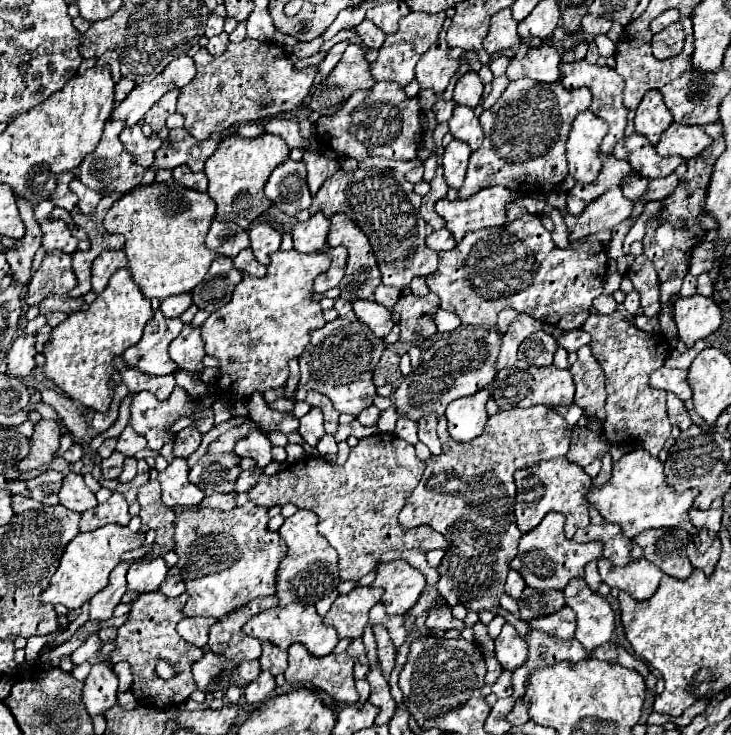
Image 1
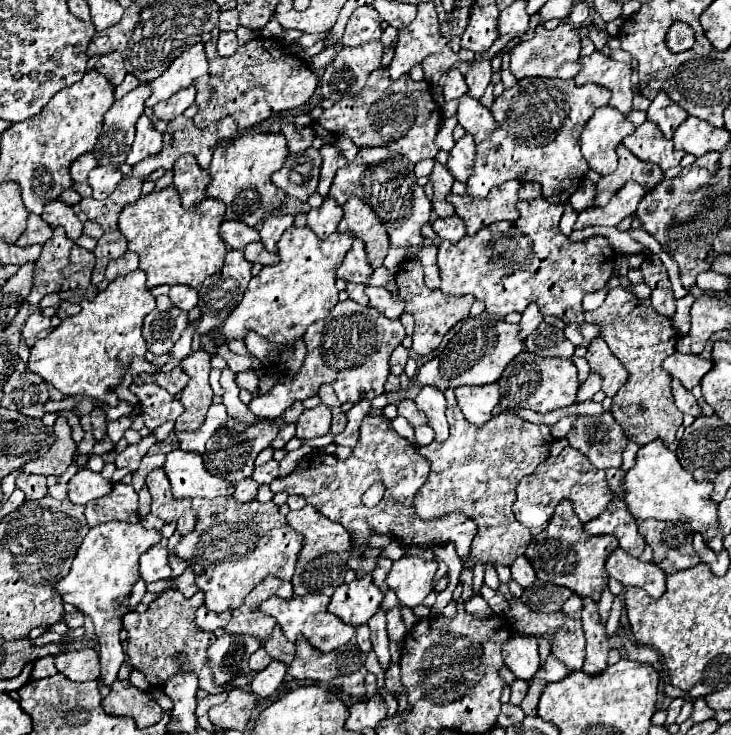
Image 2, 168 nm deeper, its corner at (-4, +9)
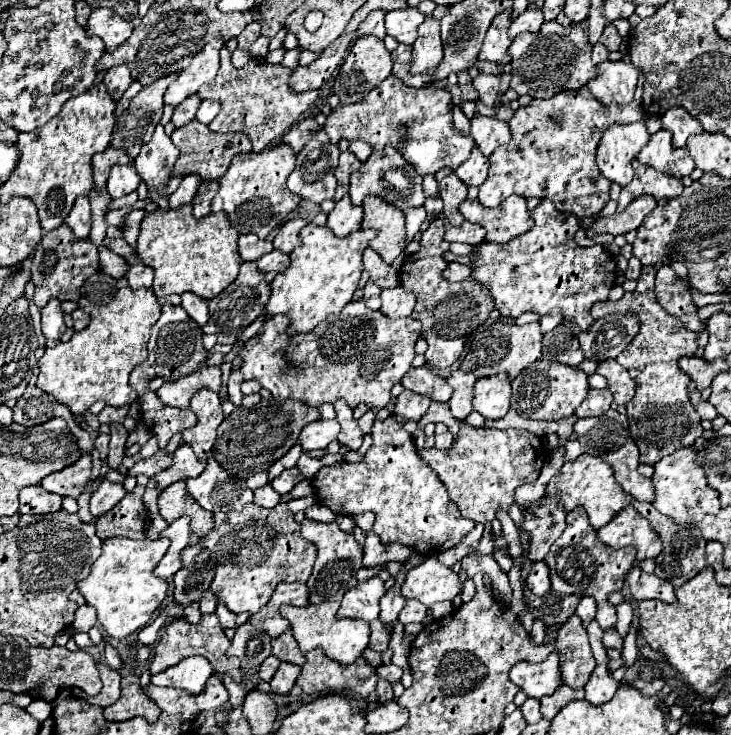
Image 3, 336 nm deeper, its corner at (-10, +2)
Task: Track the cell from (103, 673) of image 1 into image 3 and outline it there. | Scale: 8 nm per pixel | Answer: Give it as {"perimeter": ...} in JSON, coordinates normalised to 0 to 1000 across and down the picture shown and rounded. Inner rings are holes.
{"perimeter":[[[174,731],[141,733],[141,752],[124,769],[124,780],[105,796],[105,804],[116,812],[119,823],[133,829],[133,845],[141,859],[155,869],[168,869],[196,856],[209,831],[226,815],[228,790],[209,785],[209,774],[231,744],[231,733],[193,733],[182,736]]]}

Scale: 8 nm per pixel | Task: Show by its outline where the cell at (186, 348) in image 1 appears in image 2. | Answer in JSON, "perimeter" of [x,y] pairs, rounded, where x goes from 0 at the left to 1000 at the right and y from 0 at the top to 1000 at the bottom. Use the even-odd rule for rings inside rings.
{"perimeter":[[[269,476],[248,493],[248,501],[259,509],[259,522],[245,539],[253,561],[239,571],[242,588],[267,588],[280,574],[280,563],[291,544],[291,531],[286,525],[286,490],[289,484],[280,476]]]}

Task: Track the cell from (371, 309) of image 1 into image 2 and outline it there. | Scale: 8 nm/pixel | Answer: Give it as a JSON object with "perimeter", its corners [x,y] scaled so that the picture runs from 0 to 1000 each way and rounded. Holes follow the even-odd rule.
{"perimeter":[[[502,389],[499,400],[505,403],[505,416],[518,422],[529,433],[546,433],[551,427],[551,422],[554,422],[554,411],[543,400],[532,397],[529,392]]]}

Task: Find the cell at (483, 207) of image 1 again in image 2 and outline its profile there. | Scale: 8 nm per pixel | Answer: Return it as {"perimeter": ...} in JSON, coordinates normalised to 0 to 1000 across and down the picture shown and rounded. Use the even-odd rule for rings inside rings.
{"perimeter":[[[705,245],[691,248],[688,253],[680,253],[669,261],[666,269],[655,272],[655,269],[642,269],[636,267],[622,267],[617,264],[614,272],[622,280],[625,294],[631,294],[639,305],[639,318],[647,321],[653,318],[658,310],[674,305],[674,302],[685,302],[685,299],[707,299],[710,288],[707,288],[707,261],[710,261],[713,250]]]}

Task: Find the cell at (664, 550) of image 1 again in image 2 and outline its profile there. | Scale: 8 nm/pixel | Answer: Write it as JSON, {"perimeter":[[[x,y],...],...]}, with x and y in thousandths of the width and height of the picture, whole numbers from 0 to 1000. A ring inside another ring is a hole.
{"perimeter":[[[874,710],[874,724],[893,746],[893,767],[910,781],[940,776],[953,770],[959,762],[948,748],[948,721],[937,710]]]}

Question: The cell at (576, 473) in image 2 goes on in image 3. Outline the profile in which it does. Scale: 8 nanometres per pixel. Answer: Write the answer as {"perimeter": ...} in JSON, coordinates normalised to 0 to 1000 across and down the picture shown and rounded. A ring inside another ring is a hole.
{"perimeter":[[[792,619],[784,630],[776,627],[746,663],[746,679],[754,679],[754,676],[759,676],[776,698],[789,687],[800,690],[806,709],[814,720],[822,720],[825,714],[830,714],[850,693],[855,693],[863,684],[863,673],[858,673],[844,660],[836,635],[811,619]]]}

